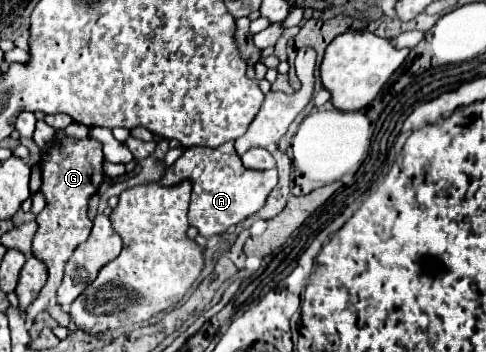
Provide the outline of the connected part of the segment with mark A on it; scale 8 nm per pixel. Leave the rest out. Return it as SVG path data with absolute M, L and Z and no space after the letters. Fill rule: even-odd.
M228 141L216 149L210 147L190 147L184 151L174 165L168 167L166 175L160 179L162 185L174 185L184 179L192 181L192 199L188 209L188 221L198 227L200 235L212 237L224 233L228 227L254 215L278 183L276 169L254 171L242 165L240 155L234 149L234 141Z

